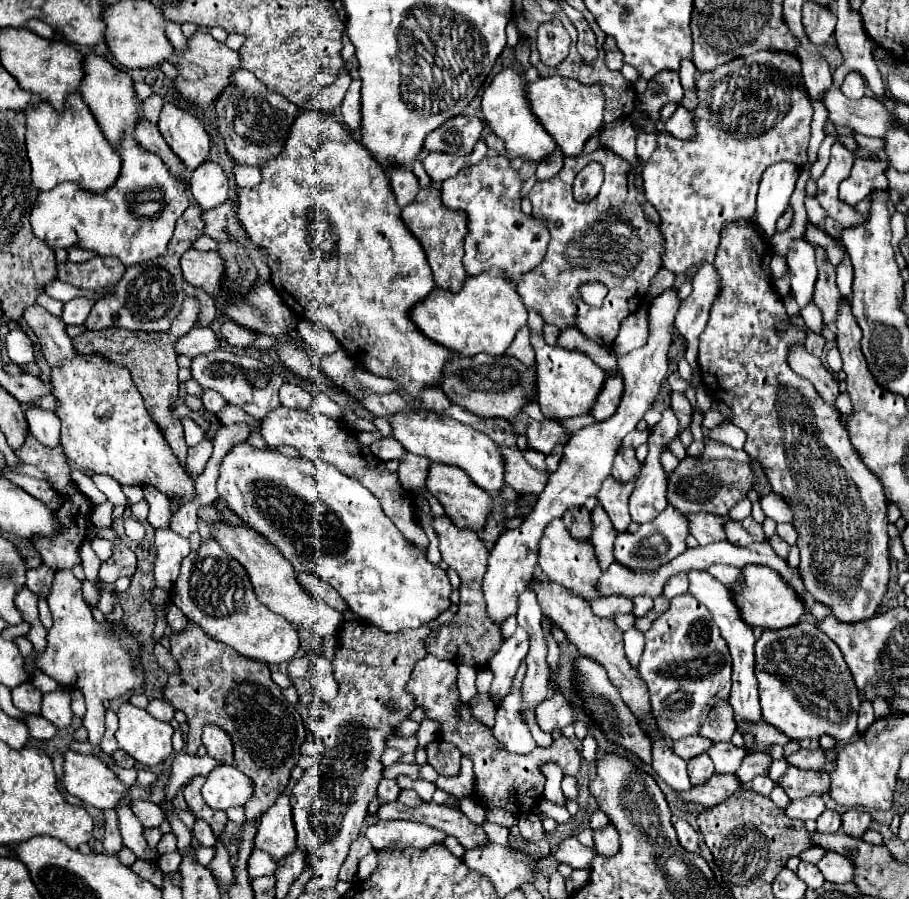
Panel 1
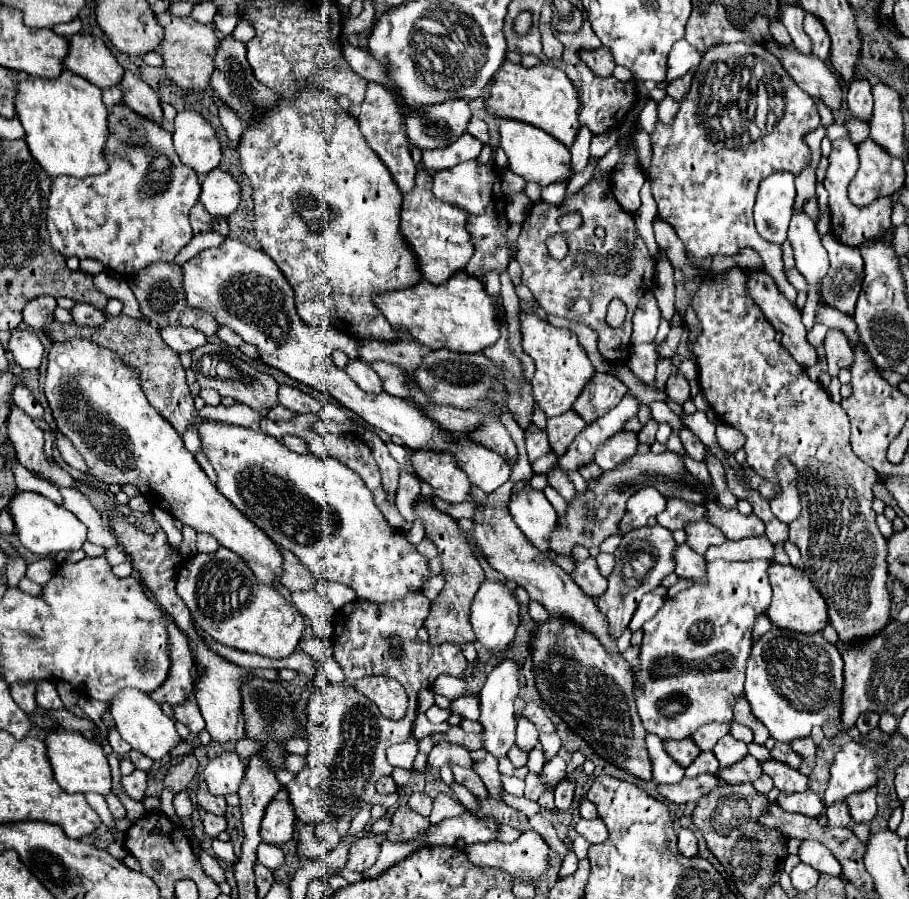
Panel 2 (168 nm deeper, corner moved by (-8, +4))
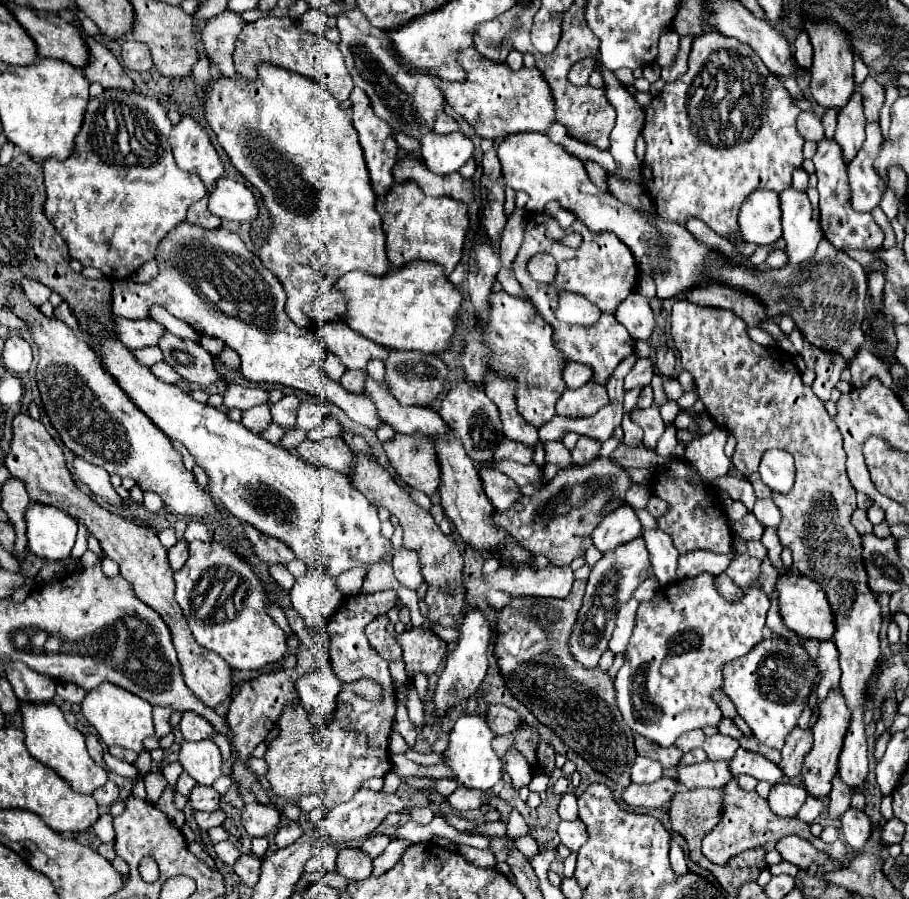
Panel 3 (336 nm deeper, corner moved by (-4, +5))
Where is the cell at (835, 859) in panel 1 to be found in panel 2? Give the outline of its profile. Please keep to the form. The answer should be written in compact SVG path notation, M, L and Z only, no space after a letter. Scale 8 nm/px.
M802 841L800 851L798 851L798 859L802 863L810 865L812 869L816 869L818 873L828 873L828 875L842 873L836 857L822 843L816 843L816 841Z

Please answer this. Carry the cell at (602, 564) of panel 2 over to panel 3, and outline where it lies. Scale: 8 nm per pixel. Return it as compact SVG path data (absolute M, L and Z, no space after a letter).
M516 598L506 608L498 612L498 638L496 638L496 658L500 664L500 672L506 680L510 692L528 706L528 710L548 728L552 728L566 746L570 746L576 754L592 764L594 770L606 774L614 782L622 786L632 784L632 762L636 760L634 734L628 730L624 718L620 718L620 708L616 706L616 688L614 678L610 678L608 670L592 668L584 670L576 658L568 654L568 638L572 634L572 610L568 600L556 598Z

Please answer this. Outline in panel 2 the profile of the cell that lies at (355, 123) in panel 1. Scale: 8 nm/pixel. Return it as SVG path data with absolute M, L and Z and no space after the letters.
M368 83L368 91L366 91L366 97L362 101L362 111L360 111L360 131L366 137L368 145L376 151L380 161L388 167L392 181L396 181L398 189L402 193L410 191L414 187L416 165L410 157L408 137L406 137L404 127L402 127L402 115L400 115L398 105L394 103L394 97L384 87L380 87L376 83Z

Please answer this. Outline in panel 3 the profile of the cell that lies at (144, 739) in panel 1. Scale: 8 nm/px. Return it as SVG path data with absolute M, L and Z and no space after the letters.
M110 682L100 684L96 690L88 692L84 702L82 702L82 714L86 720L96 728L98 738L106 746L120 746L120 748L130 748L136 754L144 752L144 740L148 736L154 736L154 720L152 720L152 706L144 702L140 696L114 686Z

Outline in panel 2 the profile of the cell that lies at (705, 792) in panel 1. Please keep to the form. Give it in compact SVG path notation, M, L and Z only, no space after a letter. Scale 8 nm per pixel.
M698 775L694 779L684 777L680 783L674 785L658 785L656 791L660 793L662 799L680 805L700 801L700 797L704 797L716 785L720 785L720 781L716 781L714 775Z

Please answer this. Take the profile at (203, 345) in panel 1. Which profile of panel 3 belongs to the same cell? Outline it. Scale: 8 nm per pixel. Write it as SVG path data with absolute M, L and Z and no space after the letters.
M116 316L116 334L128 346L128 350L138 350L146 346L158 346L160 334L166 334L166 328L150 318L128 320Z

